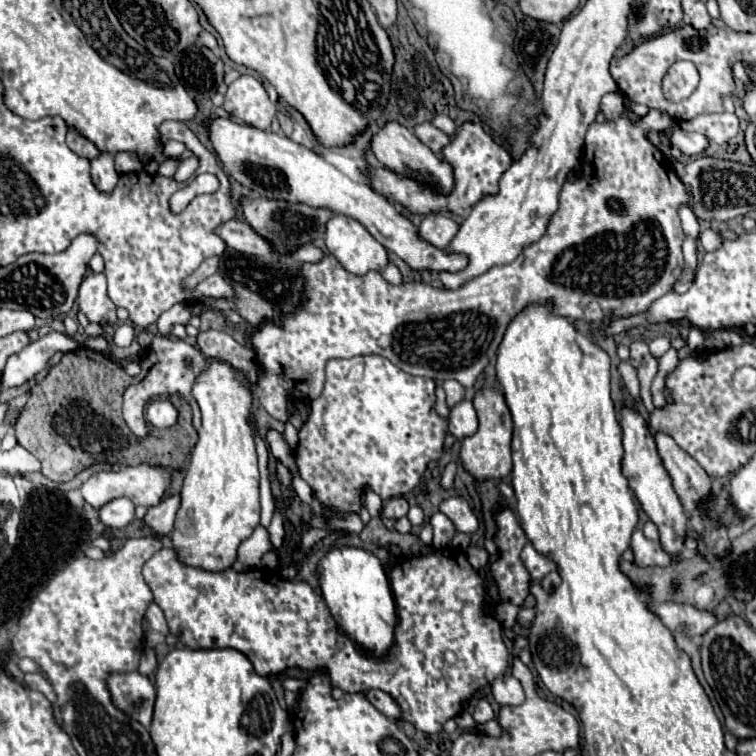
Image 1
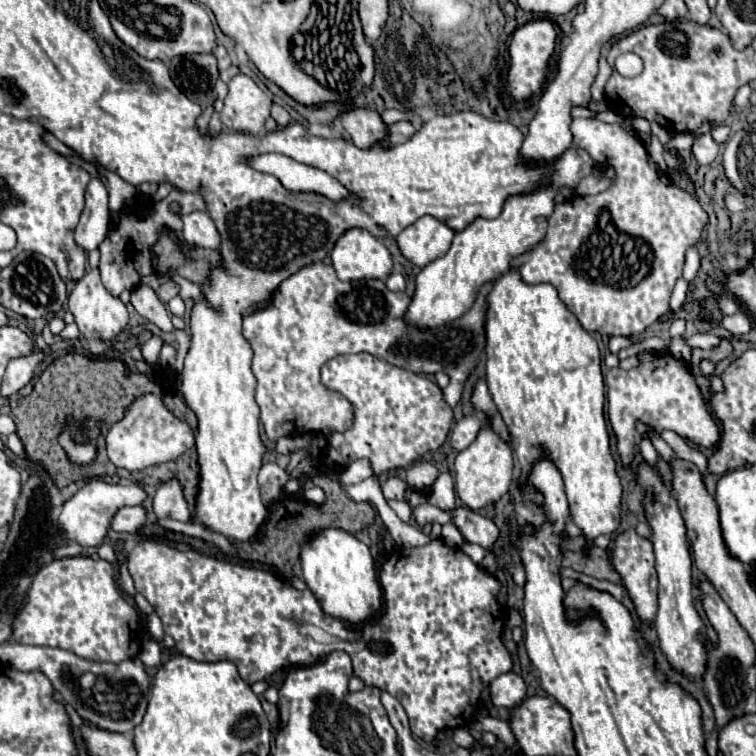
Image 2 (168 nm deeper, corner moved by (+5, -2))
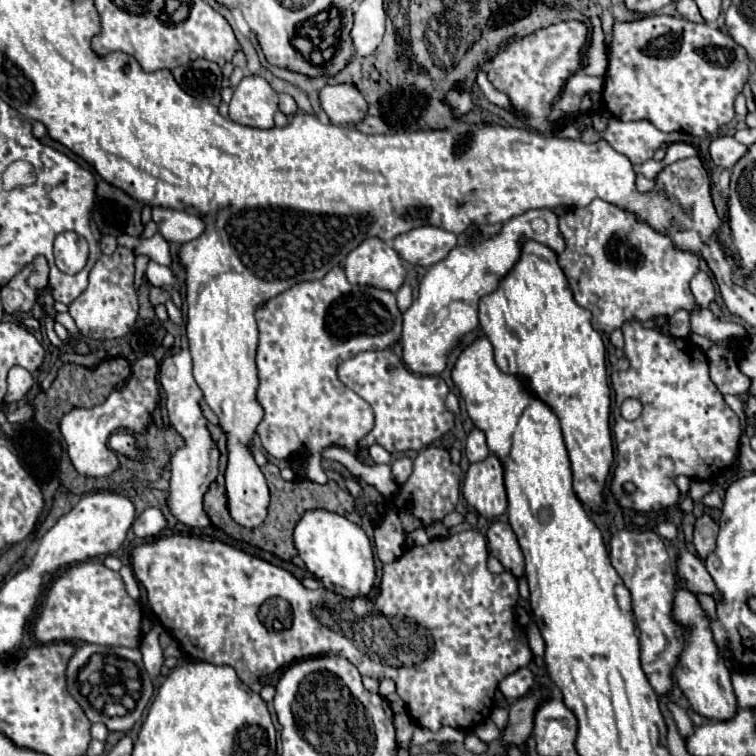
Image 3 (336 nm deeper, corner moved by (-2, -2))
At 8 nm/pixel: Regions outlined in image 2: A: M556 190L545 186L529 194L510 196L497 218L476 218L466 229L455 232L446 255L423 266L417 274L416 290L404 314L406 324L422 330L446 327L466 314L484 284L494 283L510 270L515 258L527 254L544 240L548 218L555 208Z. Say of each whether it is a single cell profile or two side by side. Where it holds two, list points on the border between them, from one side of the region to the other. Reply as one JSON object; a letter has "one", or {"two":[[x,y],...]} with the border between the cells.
{"A":"one"}

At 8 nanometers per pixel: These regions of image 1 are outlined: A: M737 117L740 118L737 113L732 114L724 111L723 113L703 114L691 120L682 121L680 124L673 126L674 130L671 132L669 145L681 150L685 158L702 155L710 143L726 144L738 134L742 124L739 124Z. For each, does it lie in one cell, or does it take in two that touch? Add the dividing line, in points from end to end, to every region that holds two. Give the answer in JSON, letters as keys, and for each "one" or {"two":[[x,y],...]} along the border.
{"A":{"two":[[678,124],[684,129],[702,133],[710,142]]}}

